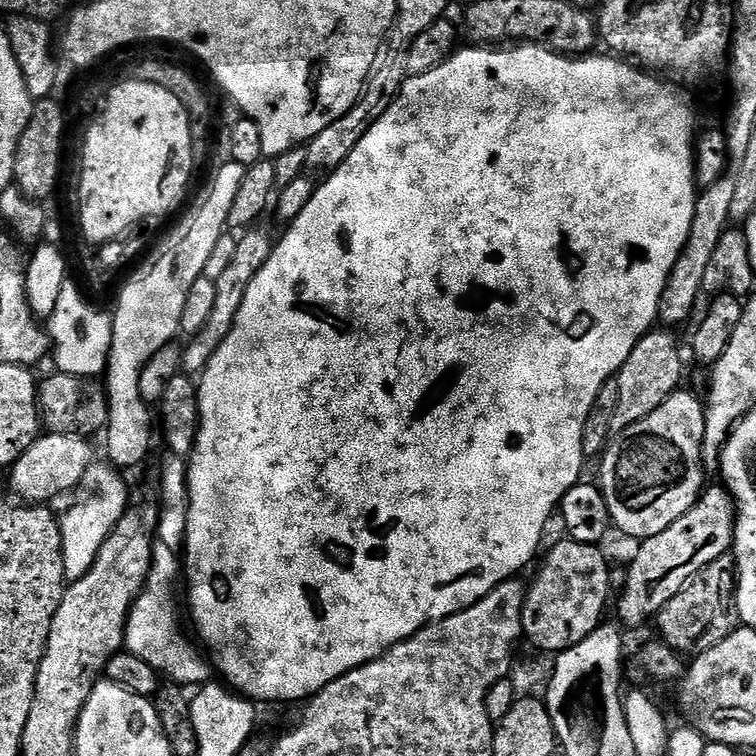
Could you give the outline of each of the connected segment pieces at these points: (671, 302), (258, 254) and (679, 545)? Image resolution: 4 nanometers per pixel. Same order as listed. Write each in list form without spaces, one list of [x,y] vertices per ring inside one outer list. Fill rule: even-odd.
[[[725,174],[718,182],[714,182],[714,186],[703,189],[703,191],[697,195],[696,206],[694,208],[694,222],[690,226],[690,234],[686,238],[686,246],[682,250],[682,254],[678,258],[678,262],[674,262],[674,270],[666,282],[666,290],[662,290],[662,298],[660,299],[660,315],[658,317],[661,325],[672,326],[668,324],[684,323],[687,325],[689,323],[697,302],[702,298],[702,278],[706,278],[706,270],[710,266],[710,258],[714,258],[714,250],[718,250],[718,242],[722,238],[722,234],[729,231],[730,221],[732,220],[730,205],[734,202],[735,185],[735,175]]]
[[[253,226],[237,239],[234,246],[234,258],[226,265],[226,270],[218,279],[214,286],[214,310],[210,313],[210,318],[206,321],[206,326],[198,330],[198,334],[187,341],[188,345],[182,348],[182,368],[185,373],[199,374],[203,372],[205,366],[214,358],[218,346],[226,342],[226,334],[234,326],[234,318],[238,310],[242,310],[242,298],[246,298],[246,290],[250,290],[250,282],[254,282],[254,274],[267,266],[272,258],[274,240],[264,226]]]
[[[723,486],[705,487],[696,505],[678,522],[666,526],[662,534],[654,534],[639,545],[632,565],[627,565],[623,588],[619,589],[620,601],[616,612],[625,629],[640,628],[648,619],[656,618],[664,606],[704,568],[720,556],[729,555],[736,533],[734,501]]]

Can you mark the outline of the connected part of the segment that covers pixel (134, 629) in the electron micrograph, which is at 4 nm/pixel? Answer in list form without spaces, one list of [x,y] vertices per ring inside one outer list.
[[[157,541],[153,545],[152,566],[145,580],[145,589],[137,596],[129,621],[127,649],[142,658],[159,675],[167,678],[173,685],[193,688],[206,684],[212,675],[211,663],[200,654],[201,649],[184,634],[178,616],[176,594],[182,582],[182,564],[177,553],[166,543]]]

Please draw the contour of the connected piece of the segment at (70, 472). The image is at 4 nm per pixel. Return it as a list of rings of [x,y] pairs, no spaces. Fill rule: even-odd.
[[[48,432],[41,434],[38,439],[18,458],[18,462],[12,465],[11,491],[17,492],[21,501],[32,506],[40,506],[45,502],[52,502],[59,492],[68,492],[71,488],[79,489],[84,483],[84,475],[91,470],[94,463],[92,448],[83,436],[71,436],[70,434],[54,434]]]

